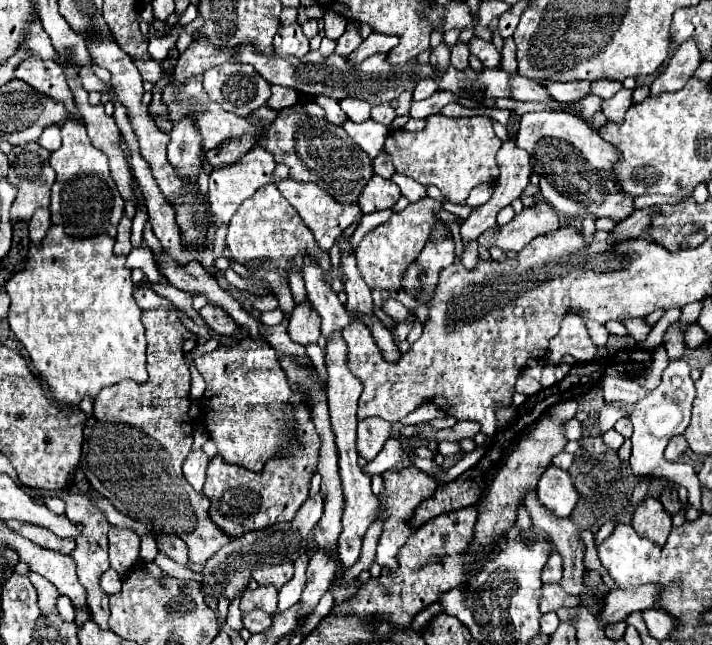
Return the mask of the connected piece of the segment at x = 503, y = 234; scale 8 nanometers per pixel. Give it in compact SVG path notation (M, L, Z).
M537 200L533 208L523 208L519 216L515 216L505 226L489 228L479 236L479 246L491 250L493 246L507 252L521 252L527 242L541 234L555 232L559 228L557 212L543 200Z

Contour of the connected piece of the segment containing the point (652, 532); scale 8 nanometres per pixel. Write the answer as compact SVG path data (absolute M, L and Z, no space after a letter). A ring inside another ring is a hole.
M645 498L633 512L633 528L641 538L649 538L657 546L663 546L671 534L671 516L659 500Z

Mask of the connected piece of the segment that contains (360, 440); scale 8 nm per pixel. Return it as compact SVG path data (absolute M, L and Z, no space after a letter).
M363 418L357 422L357 450L365 460L373 460L391 436L393 424L379 418Z

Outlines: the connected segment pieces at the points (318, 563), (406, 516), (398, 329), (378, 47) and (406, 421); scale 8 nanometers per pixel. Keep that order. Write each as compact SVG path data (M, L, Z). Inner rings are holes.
M315 552L307 566L307 582L301 592L301 600L297 602L305 614L313 612L321 596L329 590L333 576L335 576L335 566L331 564L331 560L327 560L323 552Z
M415 464L399 468L399 470L387 470L383 472L383 492L379 494L379 512L377 512L377 520L383 522L383 532L379 536L377 542L377 556L375 562L383 568L383 570L397 570L397 552L399 548L407 542L407 538L415 532L415 528L411 526L413 518L415 518L415 510L421 502L425 502L427 498L431 498L439 488L439 482L429 476L427 472L423 472L421 468L417 468Z
M411 310L411 312L409 312L409 318L403 320L403 322L399 322L399 324L393 328L393 340L395 340L395 344L401 344L401 342L407 340L407 334L409 334L413 322L415 322L415 312Z
M373 32L369 38L365 38L361 42L361 46L355 52L351 52L347 56L347 64L355 68L355 66L359 66L363 60L367 60L373 54L385 54L385 52L389 52L397 42L399 40L395 36L383 36L383 34L375 34Z
M425 402L425 404L421 404L417 410L413 410L409 416L405 416L405 418L401 420L401 424L403 424L403 426L409 426L409 424L417 424L417 422L441 418L441 416L445 416L445 412L443 412L439 406L435 406L433 402Z

